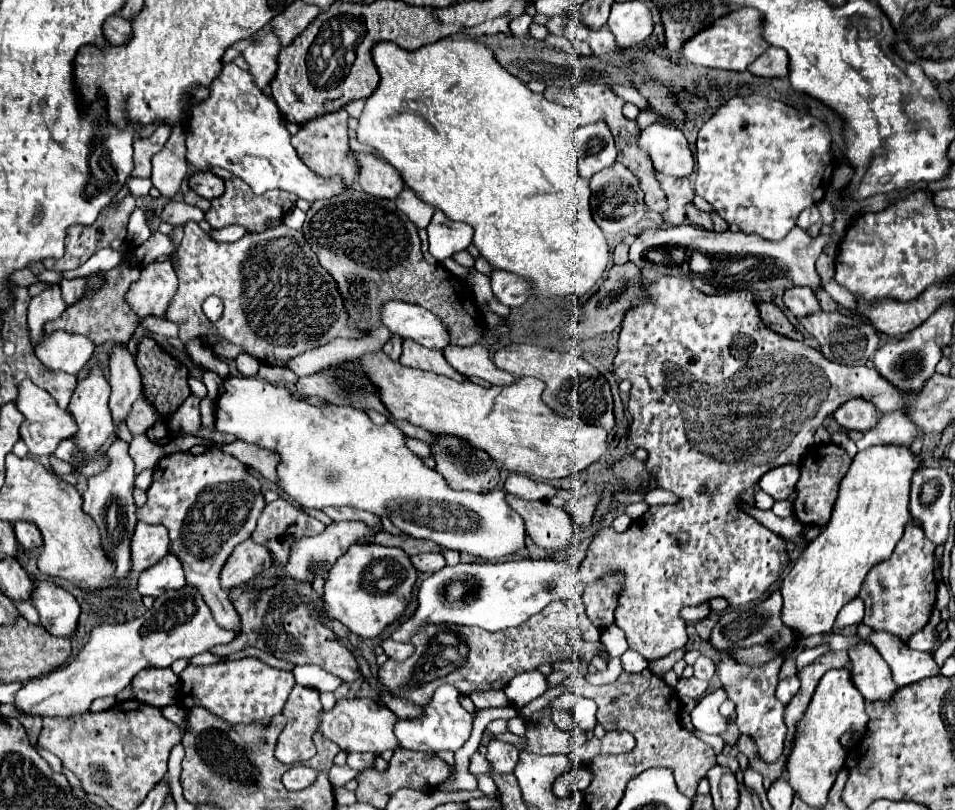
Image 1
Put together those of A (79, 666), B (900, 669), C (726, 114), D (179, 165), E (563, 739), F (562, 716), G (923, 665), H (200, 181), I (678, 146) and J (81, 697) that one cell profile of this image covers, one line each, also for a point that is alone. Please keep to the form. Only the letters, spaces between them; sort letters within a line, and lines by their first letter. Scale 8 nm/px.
A J
B G
C
D
E
F
H
I

